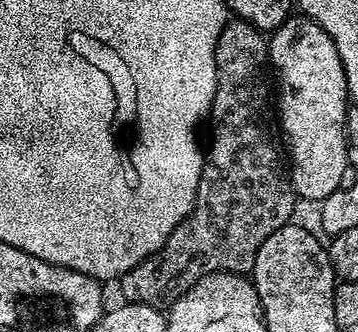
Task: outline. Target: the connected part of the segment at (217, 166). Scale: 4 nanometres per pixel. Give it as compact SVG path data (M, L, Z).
M237 17L231 18L226 26L222 28L220 41L216 41L216 69L218 70L216 93L214 94L214 100L210 106L208 116L208 124L210 123L210 148L207 146L204 151L204 162L202 164L202 172L200 173L200 181L198 182L198 192L194 198L194 208L190 210L186 220L180 225L176 225L176 229L167 237L165 245L159 251L152 253L144 261L140 261L127 275L121 276L121 298L127 303L143 303L144 305L152 305L153 307L162 309L180 298L185 291L192 289L192 285L196 285L196 281L200 281L200 277L211 275L217 271L227 271L233 275L246 275L253 272L256 253L260 249L260 245L264 245L264 241L268 237L272 237L272 233L276 233L276 229L280 229L285 223L291 222L295 218L296 196L294 186L290 184L290 172L287 160L284 158L283 148L282 151L278 148L280 135L276 130L276 111L272 106L272 83L268 78L271 66L270 45L267 36L263 32L257 31L251 23L246 23L243 19Z

